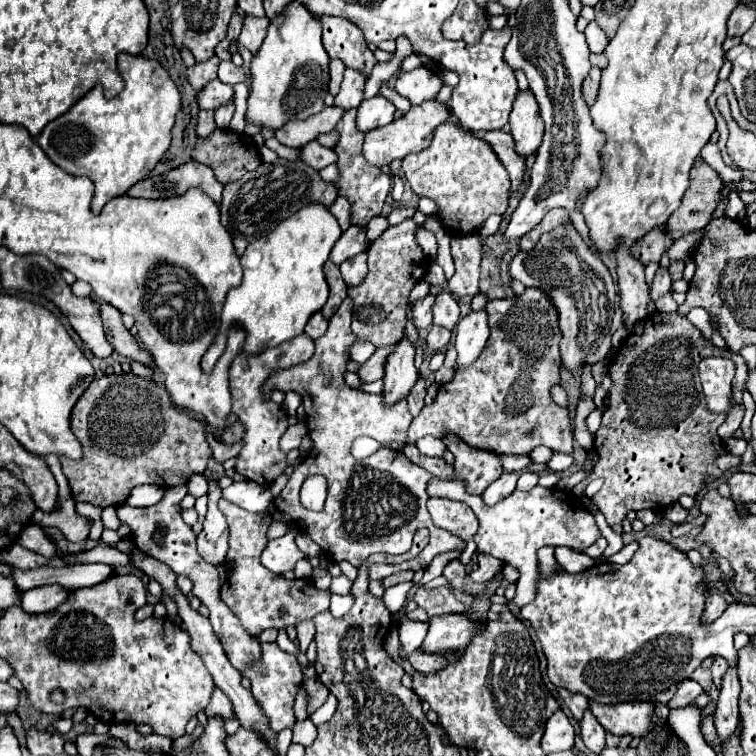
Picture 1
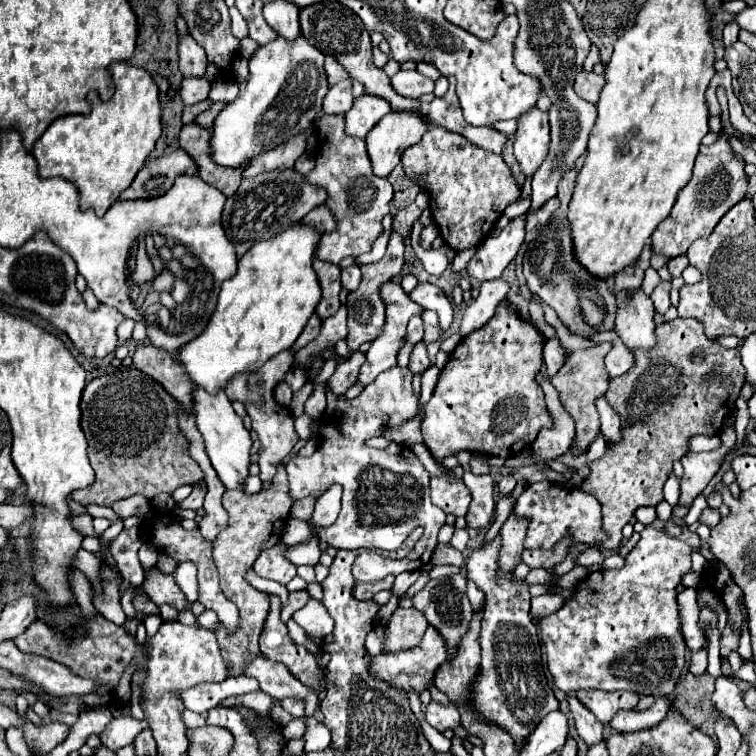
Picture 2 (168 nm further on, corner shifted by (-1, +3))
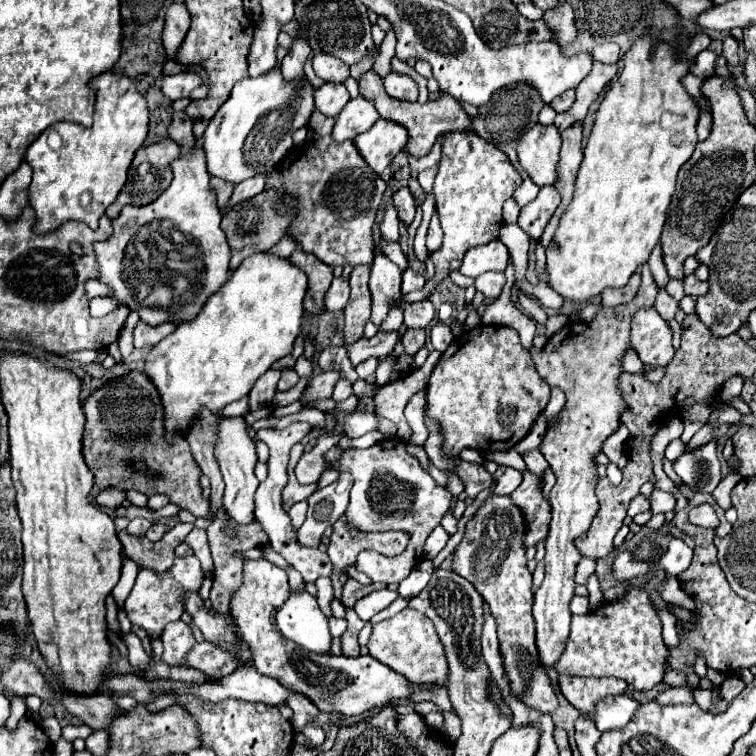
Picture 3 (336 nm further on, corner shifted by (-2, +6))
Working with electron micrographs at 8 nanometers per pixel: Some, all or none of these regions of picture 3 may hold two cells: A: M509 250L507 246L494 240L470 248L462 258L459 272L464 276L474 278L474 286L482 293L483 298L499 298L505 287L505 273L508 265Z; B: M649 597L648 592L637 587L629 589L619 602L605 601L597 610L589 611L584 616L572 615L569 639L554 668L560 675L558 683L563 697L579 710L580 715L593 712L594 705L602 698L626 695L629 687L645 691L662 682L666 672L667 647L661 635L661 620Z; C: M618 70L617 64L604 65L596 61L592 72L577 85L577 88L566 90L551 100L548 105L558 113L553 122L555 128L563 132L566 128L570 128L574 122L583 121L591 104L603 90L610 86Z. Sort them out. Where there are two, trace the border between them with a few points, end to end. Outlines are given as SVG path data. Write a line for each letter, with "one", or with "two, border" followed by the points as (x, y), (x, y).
A: two, border (502, 271), (488, 270), (480, 273), (474, 279)
B: two, border (559, 674), (587, 677), (614, 676), (622, 679), (628, 687)
C: two, border (574, 89), (574, 100), (564, 111), (558, 113)

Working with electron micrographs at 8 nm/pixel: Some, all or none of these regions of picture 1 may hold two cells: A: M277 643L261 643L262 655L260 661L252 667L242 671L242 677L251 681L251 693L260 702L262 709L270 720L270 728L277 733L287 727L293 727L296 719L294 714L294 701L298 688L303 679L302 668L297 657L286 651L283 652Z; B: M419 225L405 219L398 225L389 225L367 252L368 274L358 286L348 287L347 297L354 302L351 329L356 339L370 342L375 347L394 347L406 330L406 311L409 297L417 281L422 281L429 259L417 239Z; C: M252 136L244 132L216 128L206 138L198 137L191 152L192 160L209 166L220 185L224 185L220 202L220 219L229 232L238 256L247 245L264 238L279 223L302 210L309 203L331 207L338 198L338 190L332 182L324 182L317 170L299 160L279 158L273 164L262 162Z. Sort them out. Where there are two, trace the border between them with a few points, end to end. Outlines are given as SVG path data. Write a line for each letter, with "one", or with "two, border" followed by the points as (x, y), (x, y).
A: one
B: one
C: two, border (262, 162), (241, 177), (224, 185)

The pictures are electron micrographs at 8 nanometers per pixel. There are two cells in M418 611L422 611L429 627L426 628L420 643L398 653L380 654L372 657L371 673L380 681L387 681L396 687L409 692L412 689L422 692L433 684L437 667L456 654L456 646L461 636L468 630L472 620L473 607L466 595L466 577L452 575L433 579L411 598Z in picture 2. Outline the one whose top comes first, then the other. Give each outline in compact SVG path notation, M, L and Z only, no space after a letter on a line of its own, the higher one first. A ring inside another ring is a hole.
M452 575L433 579L411 598L418 611L422 611L428 624L435 627L446 640L448 658L456 654L456 646L461 636L468 630L469 620L472 620L473 607L466 595L466 577L464 575Z
M429 625L422 635L420 643L400 651L398 653L380 654L372 657L371 673L380 681L387 681L396 687L409 692L412 689L422 692L429 685L433 684L433 677L437 667L441 667L448 658L446 640L440 635L435 627Z

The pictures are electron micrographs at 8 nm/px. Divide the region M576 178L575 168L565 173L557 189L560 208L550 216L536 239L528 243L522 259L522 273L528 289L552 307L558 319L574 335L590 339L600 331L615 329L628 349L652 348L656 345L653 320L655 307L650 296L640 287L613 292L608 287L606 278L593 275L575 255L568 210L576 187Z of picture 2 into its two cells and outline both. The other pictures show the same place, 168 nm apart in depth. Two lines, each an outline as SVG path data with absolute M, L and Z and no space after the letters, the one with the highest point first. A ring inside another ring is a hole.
M573 168L560 180L557 189L560 208L550 216L536 239L528 243L528 249L522 259L522 273L528 289L556 311L558 319L568 327L570 333L590 339L600 331L615 329L617 301L606 278L593 275L575 255L568 210L576 187L576 178L577 172Z
M640 287L615 293L617 311L615 332L628 349L652 348L654 336L655 307L650 296Z

